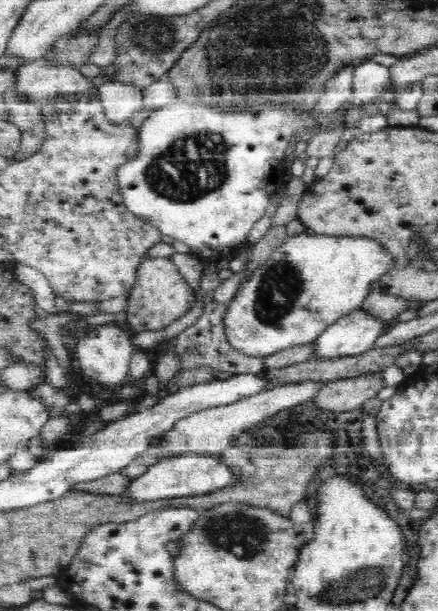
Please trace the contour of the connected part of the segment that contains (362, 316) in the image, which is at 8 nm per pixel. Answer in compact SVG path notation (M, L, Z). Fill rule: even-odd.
M363 308L356 309L328 326L312 341L315 350L309 359L350 357L373 350L386 331L385 322Z

